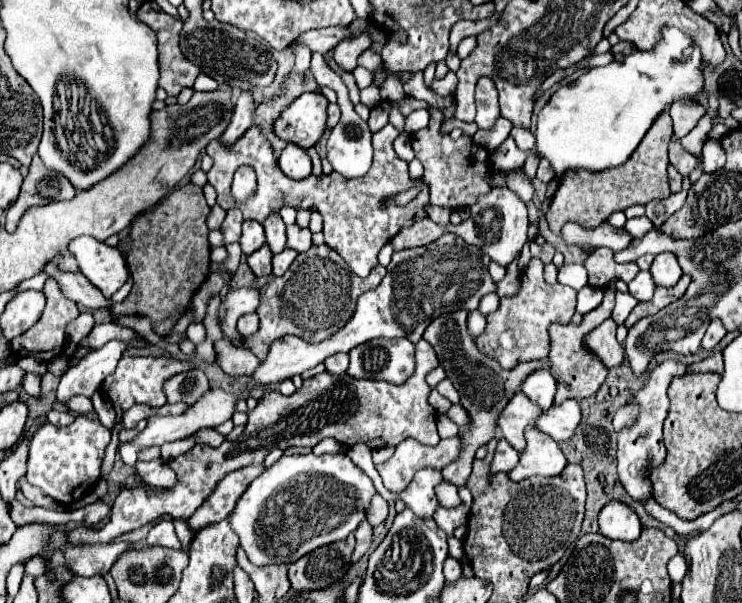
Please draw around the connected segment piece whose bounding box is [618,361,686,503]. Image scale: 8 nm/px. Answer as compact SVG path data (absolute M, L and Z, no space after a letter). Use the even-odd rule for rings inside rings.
M676 361L660 363L652 371L648 385L644 389L640 389L632 399L642 405L636 425L618 433L618 477L624 485L624 489L628 491L628 495L640 503L646 503L648 499L652 499L652 485L648 483L650 469L658 467L662 461L666 461L666 447L662 445L662 423L664 423L668 407L670 407L666 389L674 377L684 375L684 373L686 373L686 367L682 363L676 363Z

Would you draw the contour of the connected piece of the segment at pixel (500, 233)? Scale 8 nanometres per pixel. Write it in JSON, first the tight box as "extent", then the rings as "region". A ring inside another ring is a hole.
{"extent":[446,187,528,267],"region":[[[494,187],[488,195],[480,197],[476,205],[470,207],[470,217],[460,225],[446,225],[448,231],[460,235],[468,245],[478,245],[494,263],[508,267],[520,257],[522,247],[528,241],[528,211],[524,201],[508,187]]]}

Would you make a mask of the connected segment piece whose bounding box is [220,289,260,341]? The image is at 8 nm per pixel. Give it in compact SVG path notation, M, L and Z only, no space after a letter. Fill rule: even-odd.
M234 289L228 293L220 307L220 323L228 339L240 339L236 331L236 321L244 313L256 313L260 305L260 289Z

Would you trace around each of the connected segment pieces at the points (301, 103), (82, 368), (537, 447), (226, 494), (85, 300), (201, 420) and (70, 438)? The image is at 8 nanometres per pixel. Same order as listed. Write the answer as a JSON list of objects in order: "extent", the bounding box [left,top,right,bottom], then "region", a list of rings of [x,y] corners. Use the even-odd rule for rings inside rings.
[{"extent":[276,91,328,149],"region":[[[320,91],[300,95],[276,121],[276,133],[302,149],[312,147],[326,131],[328,99]]]},{"extent":[56,339,142,405],"region":[[[114,339],[106,343],[102,349],[84,355],[80,363],[70,367],[60,379],[56,391],[56,403],[64,405],[74,395],[94,395],[100,389],[100,383],[110,373],[114,373],[118,359],[128,347],[142,347],[142,343],[124,343]]]},{"extent":[508,427,568,481],"region":[[[536,427],[526,431],[526,449],[520,455],[520,463],[508,473],[512,481],[522,481],[532,475],[554,477],[568,465],[560,445]]]},{"extent":[190,465,266,531],"region":[[[256,465],[256,467],[244,467],[234,473],[228,473],[218,483],[218,489],[214,489],[214,493],[210,493],[210,497],[202,503],[202,509],[198,509],[198,513],[194,513],[194,517],[190,517],[190,529],[196,531],[208,523],[218,523],[218,521],[226,519],[232,513],[240,495],[248,489],[248,485],[264,469],[266,469],[264,465]]]},{"extent":[42,257,110,309],"region":[[[60,257],[50,261],[50,265],[46,269],[42,269],[42,273],[56,279],[56,283],[60,285],[60,291],[66,299],[72,299],[78,305],[84,305],[88,309],[110,307],[110,301],[104,299],[104,295],[82,273],[78,273],[78,271],[66,273],[58,267],[58,261],[60,261]]]},{"extent":[120,389,238,465],"region":[[[210,389],[206,395],[200,397],[200,401],[196,401],[186,413],[178,415],[178,417],[160,417],[160,415],[154,415],[148,419],[148,425],[144,431],[140,431],[136,435],[136,439],[132,439],[130,443],[120,443],[120,457],[126,465],[134,465],[138,461],[138,453],[146,447],[152,447],[152,445],[164,445],[168,441],[176,441],[176,439],[186,439],[190,437],[192,433],[196,433],[198,429],[202,427],[212,427],[212,425],[222,425],[224,421],[228,421],[234,413],[234,403],[236,403],[238,397],[222,391],[222,389]]]},{"extent":[26,415,112,505],"region":[[[84,415],[76,417],[72,425],[58,427],[44,423],[34,437],[30,437],[26,479],[30,485],[40,487],[54,501],[70,505],[82,499],[100,479],[100,465],[104,459],[104,449],[108,447],[112,429],[106,429],[102,423],[92,421]]]}]

